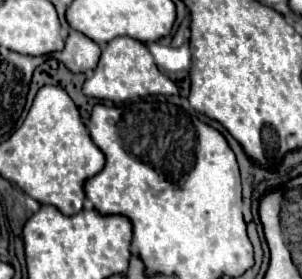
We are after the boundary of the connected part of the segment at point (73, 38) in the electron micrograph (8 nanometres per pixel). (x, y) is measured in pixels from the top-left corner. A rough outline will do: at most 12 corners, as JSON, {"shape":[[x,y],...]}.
{"shape":[[72,30],[52,56],[70,72],[94,70],[100,44]]}

